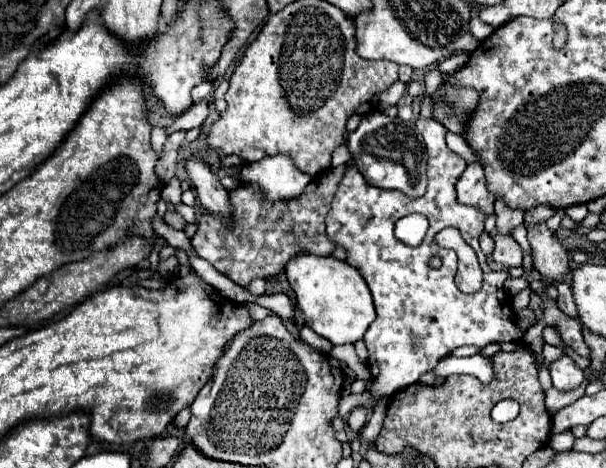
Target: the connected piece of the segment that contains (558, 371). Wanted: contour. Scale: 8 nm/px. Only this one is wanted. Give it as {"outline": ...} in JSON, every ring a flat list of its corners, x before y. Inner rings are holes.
{"outline":[[563,355,561,359,549,363,549,373,553,377,553,387,559,391,575,389,583,383,583,371,575,365,575,361,569,355]]}

